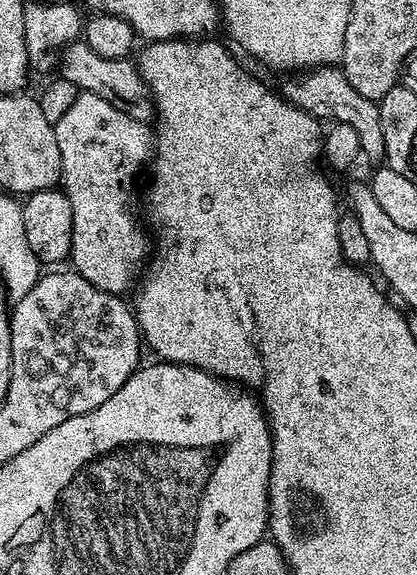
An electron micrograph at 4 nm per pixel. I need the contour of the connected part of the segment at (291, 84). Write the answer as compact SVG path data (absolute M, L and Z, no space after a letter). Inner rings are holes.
M325 66L323 68L310 68L301 71L299 74L292 74L287 77L288 80L284 85L278 88L278 91L284 99L289 100L294 106L298 106L302 110L309 112L311 116L317 118L325 118L324 116L336 116L332 118L342 118L343 123L354 126L354 130L358 130L360 135L360 150L365 157L369 156L372 160L383 161L384 154L384 131L382 130L382 122L380 121L380 106L375 100L367 100L362 98L362 94L358 94L358 90L354 90L354 86L350 86L350 82L346 78L343 67Z

